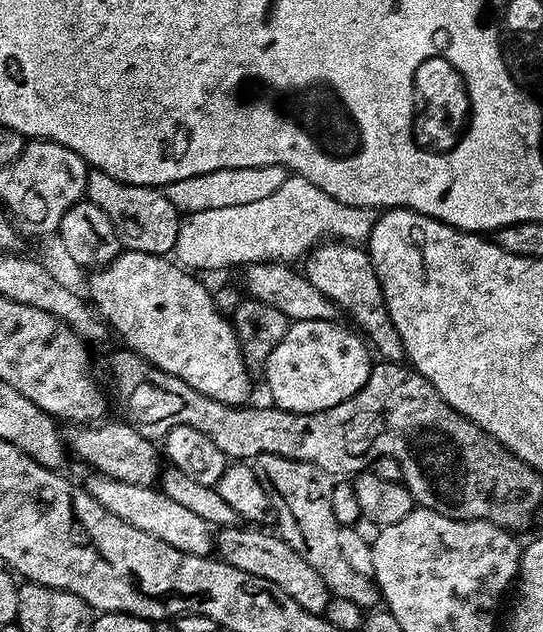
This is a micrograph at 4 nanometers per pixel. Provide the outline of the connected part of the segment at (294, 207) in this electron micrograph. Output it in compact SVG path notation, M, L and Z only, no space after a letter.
M290 175L282 183L282 187L266 199L255 200L254 203L247 203L245 206L221 207L187 214L178 227L178 261L181 266L192 271L228 269L231 265L247 267L253 263L269 261L292 263L295 262L295 257L303 258L325 239L343 239L349 243L367 242L376 219L377 214L373 210L338 203L338 199L314 187L310 179Z

